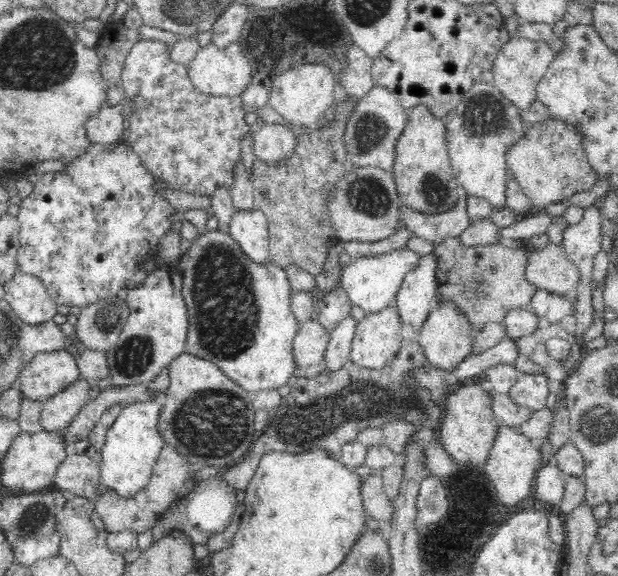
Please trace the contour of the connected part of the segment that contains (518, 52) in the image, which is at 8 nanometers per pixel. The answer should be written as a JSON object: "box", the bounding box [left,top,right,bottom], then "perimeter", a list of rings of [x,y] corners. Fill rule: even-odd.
{"box":[492,38,556,108],"perimeter":[[[511,38],[499,49],[493,59],[492,84],[517,108],[526,108],[535,101],[535,88],[538,79],[545,73],[556,53],[547,40]]]}

